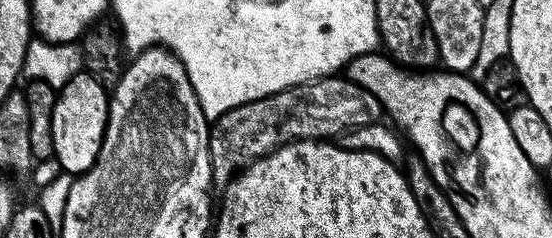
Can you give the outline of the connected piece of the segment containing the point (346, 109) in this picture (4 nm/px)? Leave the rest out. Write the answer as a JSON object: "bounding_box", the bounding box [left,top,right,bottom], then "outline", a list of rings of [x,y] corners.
{"bounding_box":[210,78,383,190],"outline":[[[345,78],[312,80],[308,84],[298,84],[264,98],[244,102],[210,125],[213,187],[225,190],[242,169],[260,158],[271,156],[285,144],[296,140],[326,142],[351,128],[379,123],[383,112],[382,104],[371,92]]]}

